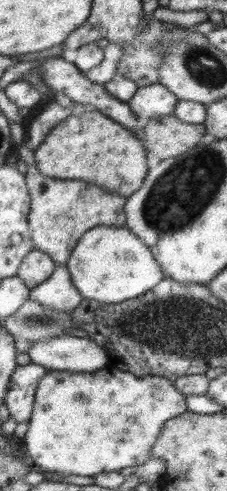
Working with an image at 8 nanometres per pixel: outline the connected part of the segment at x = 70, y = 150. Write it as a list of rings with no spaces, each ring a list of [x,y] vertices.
[[[97,110],[78,112],[60,122],[44,142],[35,148],[36,168],[44,176],[58,180],[84,180],[120,196],[138,192],[148,176],[148,160],[143,140]]]

